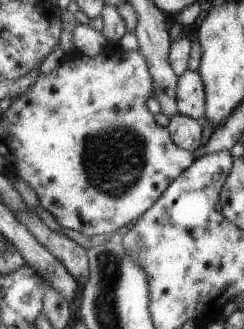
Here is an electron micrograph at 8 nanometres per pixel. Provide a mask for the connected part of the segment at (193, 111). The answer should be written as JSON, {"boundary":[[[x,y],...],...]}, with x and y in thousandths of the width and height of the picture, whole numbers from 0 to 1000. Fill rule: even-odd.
{"boundary":[[[775,210],[738,231],[730,307],[746,347],[824,368],[844,365],[852,283],[824,216]]]}

